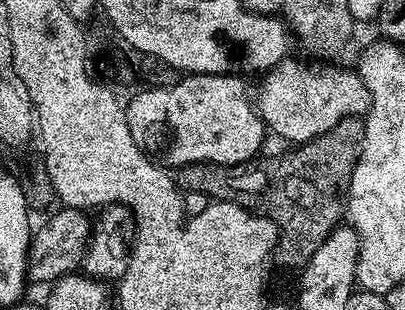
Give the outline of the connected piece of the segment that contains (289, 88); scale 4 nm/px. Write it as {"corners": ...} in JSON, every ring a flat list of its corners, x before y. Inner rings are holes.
{"corners":[[296,57,284,58,279,64,275,64,270,70,264,71,265,87,255,94,255,109,257,115,265,123,270,131,273,130,281,138,286,138,289,144,310,142,312,138,318,138,325,134,339,120,363,116,369,110,369,93,363,84,361,75,356,69,344,70,341,66,329,66,325,60,309,60,313,62,296,62]]}

